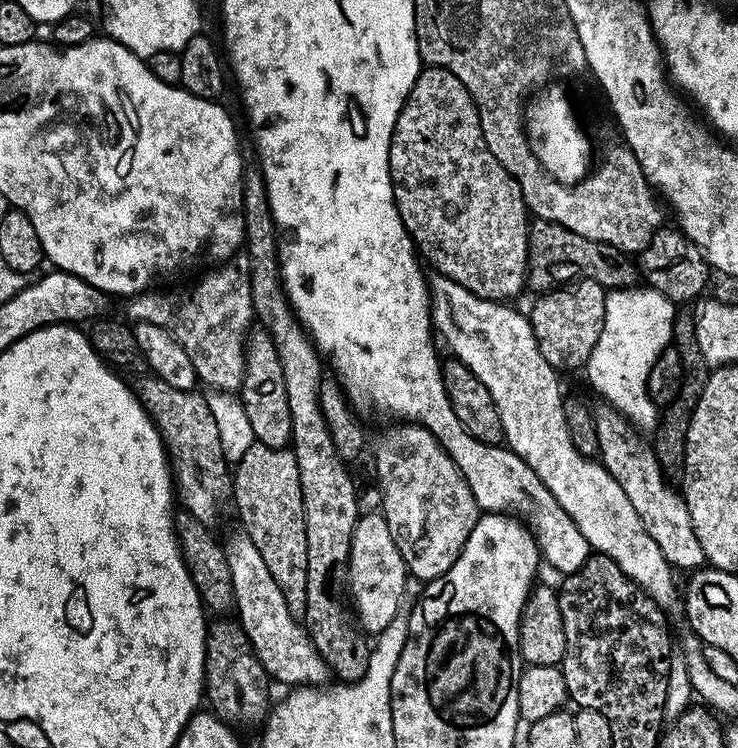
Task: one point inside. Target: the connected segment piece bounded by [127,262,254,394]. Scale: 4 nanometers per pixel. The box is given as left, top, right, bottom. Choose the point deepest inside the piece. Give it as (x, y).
(211, 322)

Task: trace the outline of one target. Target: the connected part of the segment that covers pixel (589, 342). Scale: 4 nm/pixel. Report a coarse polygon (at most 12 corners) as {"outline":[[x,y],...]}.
{"outline":[[593,279],[541,293],[528,310],[542,358],[583,369],[605,326]]}

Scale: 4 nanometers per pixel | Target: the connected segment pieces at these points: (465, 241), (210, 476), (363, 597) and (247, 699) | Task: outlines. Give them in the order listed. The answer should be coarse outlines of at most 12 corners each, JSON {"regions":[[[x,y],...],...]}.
{"regions":[[[421,67],[388,169],[419,255],[525,291],[528,207],[450,70]],[[144,374],[134,391],[164,439],[174,492],[215,525],[230,461],[207,395]],[[383,511],[353,531],[346,589],[355,623],[378,634],[410,573]],[[235,619],[207,625],[204,694],[229,726],[268,719],[270,677]]]}

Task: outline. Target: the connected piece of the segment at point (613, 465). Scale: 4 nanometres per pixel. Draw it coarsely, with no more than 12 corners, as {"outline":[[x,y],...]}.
{"outline":[[613,409],[595,415],[601,464],[671,566],[705,563],[683,495]]}

